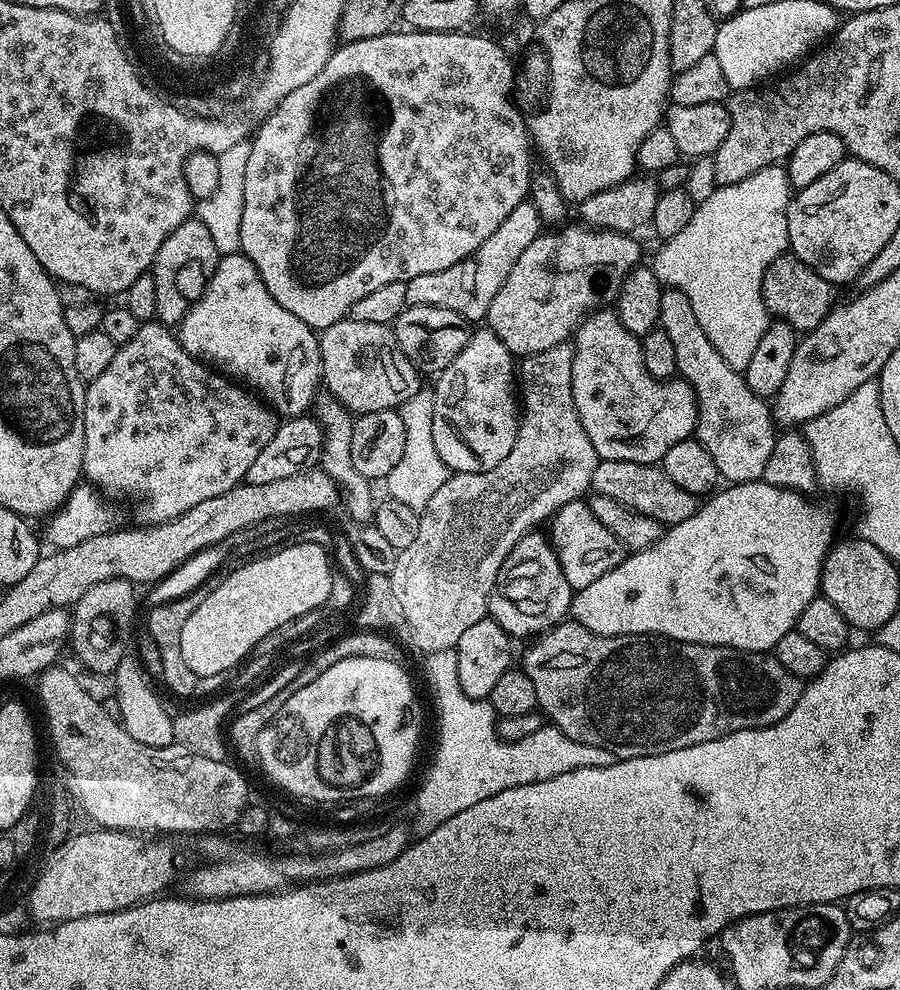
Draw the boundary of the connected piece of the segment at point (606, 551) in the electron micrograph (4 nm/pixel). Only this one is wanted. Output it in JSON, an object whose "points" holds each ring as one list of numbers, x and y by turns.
{"points":[[587,499,566,502,566,506,562,506,551,516,551,524,552,549,555,550,558,562,562,566,562,574,566,574,566,582,570,582,573,590,590,586,594,578,602,578,602,574,614,570,614,566,624,561,624,544,618,538,614,538,614,534,610,534,610,530,606,530,606,526,602,526,598,518,594,518,594,510,590,510]]}

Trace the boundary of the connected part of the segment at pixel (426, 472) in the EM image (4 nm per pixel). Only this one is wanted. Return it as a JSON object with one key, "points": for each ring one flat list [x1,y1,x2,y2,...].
{"points":[[423,386,414,397,402,402,398,409,402,418,402,427,406,429,406,446,402,458,394,470,385,476,382,484,388,487,387,495,405,506,422,510,430,498,442,487,450,475,450,470,442,458,438,458,438,449,434,446,434,391]]}

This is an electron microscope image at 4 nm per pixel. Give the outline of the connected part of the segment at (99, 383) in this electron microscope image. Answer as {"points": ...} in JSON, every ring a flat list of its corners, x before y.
{"points":[[144,322,141,323,138,334,134,334,134,338,130,338,130,342,117,347,110,366,106,366,106,374,98,374,98,378,87,381,84,390,84,453,82,454,84,470,82,476,87,483,108,494,137,492,144,499,144,505,136,512,137,518,140,519,137,521,144,526,165,524,186,514,186,510,190,510,190,506,198,506,198,502,206,502,206,498,226,494,226,490,241,483,246,470,250,470,250,466,254,466,254,458,258,458,262,446,266,446,266,442,270,442,270,438,274,438,277,427,277,413,273,412,259,395,245,390,239,383,233,382,229,377,213,370,209,365,197,360,195,356,191,356,181,346,171,327,159,322]]}

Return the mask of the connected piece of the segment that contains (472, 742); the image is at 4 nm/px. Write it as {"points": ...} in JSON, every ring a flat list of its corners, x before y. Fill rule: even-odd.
{"points":[[455,651,429,652,428,684,436,695,436,708,440,711,440,745,436,748,436,757,428,768,428,776,424,777,416,796,416,818,410,823,410,834,413,839,426,837,442,822,454,818,454,814,462,814,462,810,470,810,470,806,478,806,478,802,486,802,486,798,494,798,494,794,502,794,502,790,510,790,514,786,526,786,534,782,546,782,546,778,558,778,558,774,570,774,570,770,583,768,608,768,614,763,610,750,590,746,582,742,574,742,574,738,566,738,554,727,545,726,534,730,530,738,522,738,516,742,506,742,496,733,496,712,488,700,470,698,458,686,458,658]]}

